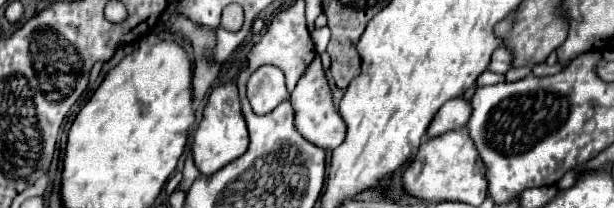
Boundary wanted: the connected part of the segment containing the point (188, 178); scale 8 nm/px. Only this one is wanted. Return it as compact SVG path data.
M189 154L189 156L187 156L187 160L185 160L183 180L181 180L181 184L179 184L179 190L187 192L187 190L191 188L191 184L193 184L197 178L199 178L199 170L195 168L195 164L193 164L193 160L191 160L191 154Z

